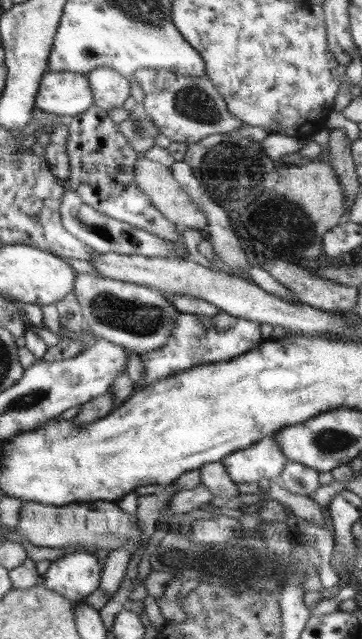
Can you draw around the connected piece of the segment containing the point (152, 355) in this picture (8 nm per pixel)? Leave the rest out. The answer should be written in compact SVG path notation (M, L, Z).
M179 313L172 328L172 335L162 346L163 348L140 354L145 376L137 385L134 385L134 388L144 388L161 378L164 379L166 376L193 368L198 364L229 361L242 353L248 352L249 349L253 349L254 346L260 345L264 341L259 332L259 325L260 323L254 322L254 320L240 319L234 326L229 327L228 331L219 332L212 321L212 317Z

